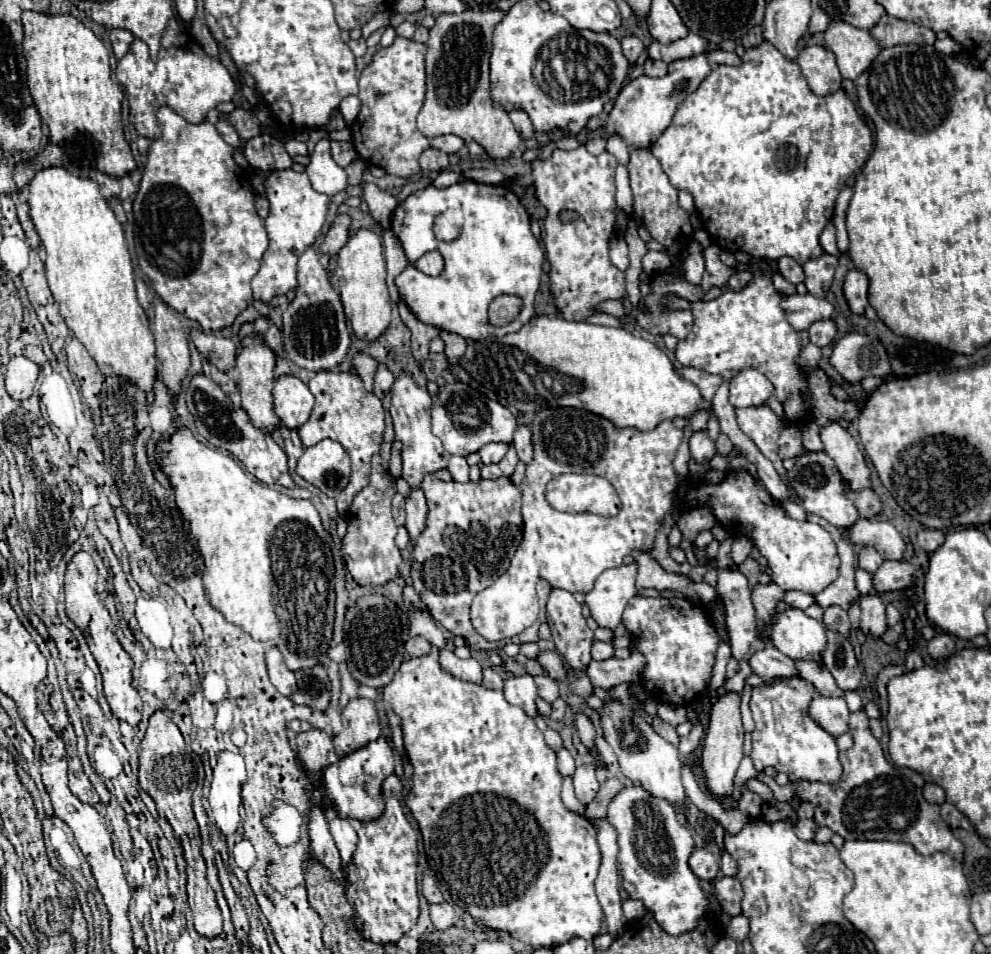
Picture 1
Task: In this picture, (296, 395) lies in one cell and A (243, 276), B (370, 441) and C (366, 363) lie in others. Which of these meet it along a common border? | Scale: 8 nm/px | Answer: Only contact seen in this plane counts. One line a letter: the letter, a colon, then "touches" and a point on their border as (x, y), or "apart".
A: apart
B: touches (312, 406)
C: apart

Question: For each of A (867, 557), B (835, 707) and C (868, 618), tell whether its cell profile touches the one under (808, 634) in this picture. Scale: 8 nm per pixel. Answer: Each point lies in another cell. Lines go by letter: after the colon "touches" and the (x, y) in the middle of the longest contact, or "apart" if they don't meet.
A: apart
B: apart
C: apart

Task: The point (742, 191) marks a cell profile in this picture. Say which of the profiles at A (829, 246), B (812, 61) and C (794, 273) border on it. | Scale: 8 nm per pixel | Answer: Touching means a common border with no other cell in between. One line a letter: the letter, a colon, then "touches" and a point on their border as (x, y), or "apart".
A: touches (819, 237)
B: touches (810, 86)
C: touches (790, 257)

